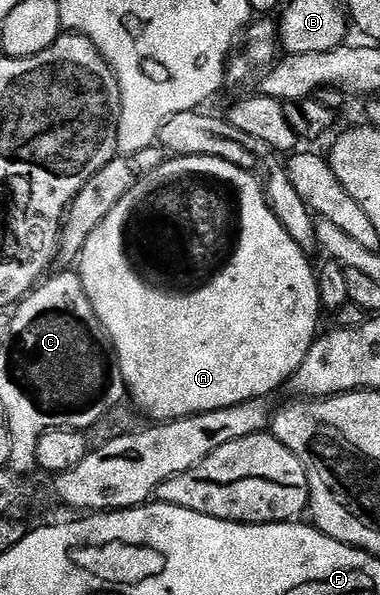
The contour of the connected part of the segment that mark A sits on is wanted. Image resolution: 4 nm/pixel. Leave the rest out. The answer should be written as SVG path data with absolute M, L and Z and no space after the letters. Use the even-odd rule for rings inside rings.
M201 154L172 156L157 170L144 175L135 186L132 186L130 192L126 192L126 196L122 196L122 200L114 204L110 216L106 216L106 220L102 220L102 224L98 224L98 228L94 228L94 232L86 240L84 251L80 253L78 259L78 273L86 288L86 296L90 296L90 304L98 320L102 320L114 344L124 384L130 398L133 398L131 401L135 409L140 412L145 410L152 420L189 418L191 414L214 412L218 408L230 408L234 404L242 404L255 398L267 399L268 394L274 393L279 386L287 387L292 381L294 372L298 372L302 360L306 360L312 343L318 337L316 325L320 322L320 314L322 315L316 283L318 274L314 266L312 270L304 254L307 254L305 247L298 245L274 216L271 206L268 205L268 199L264 197L264 191L260 189L260 184L254 175L248 174L242 168L221 158L207 158ZM127 230L136 230L132 242L136 245L136 254L140 258L128 258L128 250L124 247L124 233ZM219 234L224 234L224 242L228 246L220 246ZM164 238L172 245L172 250L176 254L184 250L180 238L188 238L188 254L192 258L152 258L156 250L163 248ZM207 238L209 248L217 249L216 258L196 258L200 254L200 242L206 241Z

